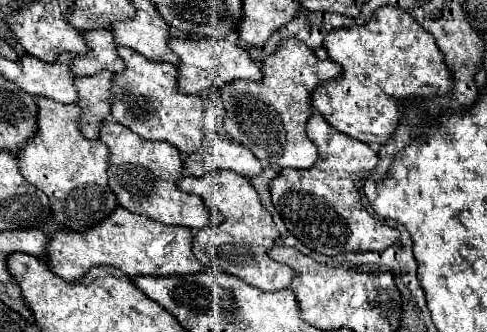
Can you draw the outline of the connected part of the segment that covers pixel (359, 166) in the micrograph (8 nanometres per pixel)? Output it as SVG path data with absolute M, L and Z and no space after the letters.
M319 113L307 123L307 135L319 149L319 159L311 169L283 169L271 181L273 205L283 217L291 235L321 255L339 255L345 251L385 251L399 239L399 231L377 221L363 205L363 191L357 185L379 157L373 147L335 131Z

